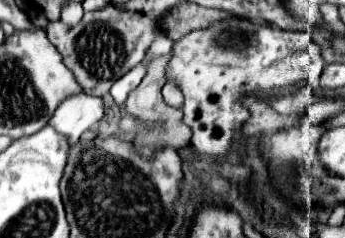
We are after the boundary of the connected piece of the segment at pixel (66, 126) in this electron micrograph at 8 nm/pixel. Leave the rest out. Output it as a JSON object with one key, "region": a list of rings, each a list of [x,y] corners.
{"region":[[[75,93],[67,97],[53,113],[49,125],[63,133],[69,141],[69,147],[75,147],[81,133],[91,129],[103,117],[103,101],[87,93]]]}

